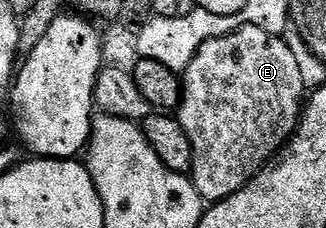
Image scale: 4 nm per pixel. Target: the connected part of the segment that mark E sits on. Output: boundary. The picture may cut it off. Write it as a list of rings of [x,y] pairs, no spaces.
[[[246,25],[201,46],[183,73],[181,105],[175,118],[183,125],[191,141],[191,178],[206,204],[220,203],[242,191],[258,171],[284,148],[301,122],[306,99],[307,89],[303,85],[303,77],[299,77],[299,64],[284,38],[267,33],[256,25]]]

